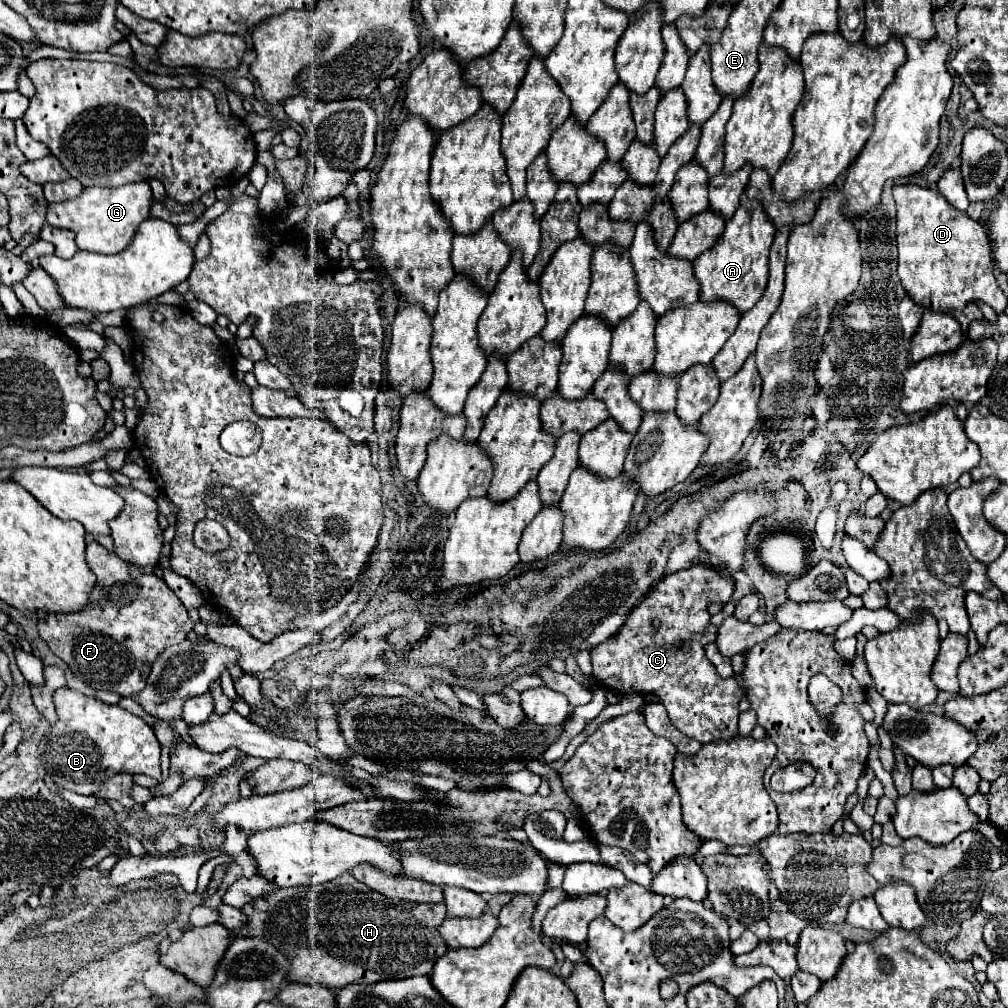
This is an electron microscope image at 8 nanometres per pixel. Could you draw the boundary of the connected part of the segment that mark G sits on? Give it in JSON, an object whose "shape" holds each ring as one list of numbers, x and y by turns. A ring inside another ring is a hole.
{"shape":[[144,181,128,183,118,189,86,187,76,199,48,205,48,223,54,227,64,227,74,231,78,247,84,251,114,255,130,245,134,233,138,231,138,225,150,217,152,203,154,203,152,189]]}

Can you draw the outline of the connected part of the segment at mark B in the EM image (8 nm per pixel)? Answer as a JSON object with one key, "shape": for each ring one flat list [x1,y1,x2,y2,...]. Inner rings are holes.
{"shape":[[68,687,54,693,54,705,58,721,54,727,48,727,46,737,38,743,38,755,46,773,54,777,54,783,60,789,78,795,94,795,106,779,118,773,142,773,154,779,160,777,160,743,154,729,140,717,118,705,106,705]]}

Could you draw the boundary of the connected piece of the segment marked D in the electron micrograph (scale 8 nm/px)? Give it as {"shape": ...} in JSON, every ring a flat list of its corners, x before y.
{"shape":[[896,185,894,201,897,209,897,274,908,297,930,311,956,311,972,301,982,301,996,313,1004,313,1006,297,992,273,990,245,984,227,966,213,950,207,950,203,934,189]]}

